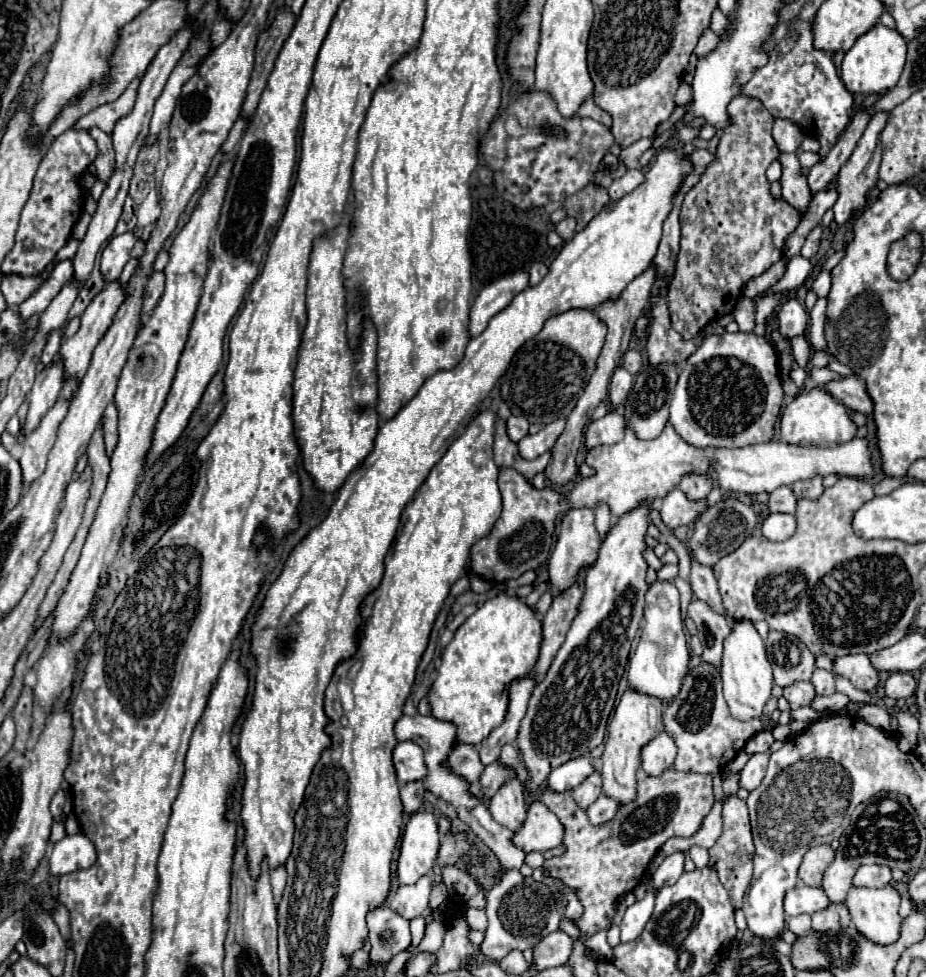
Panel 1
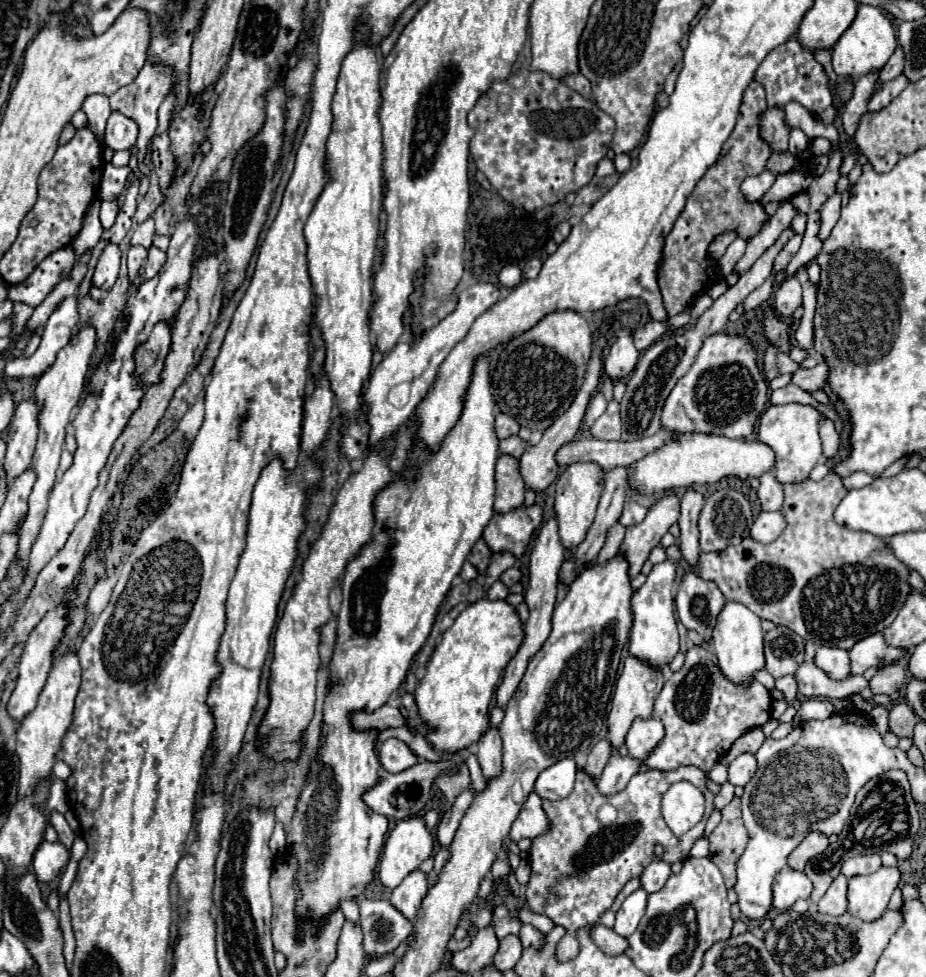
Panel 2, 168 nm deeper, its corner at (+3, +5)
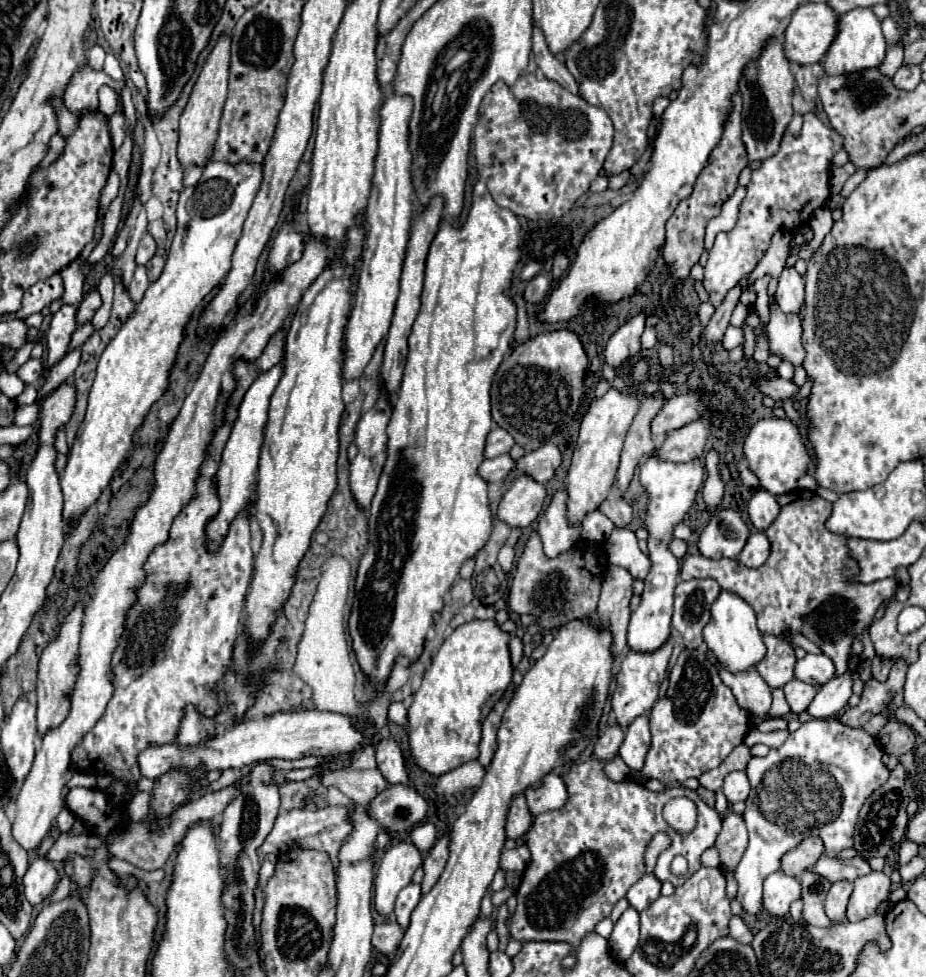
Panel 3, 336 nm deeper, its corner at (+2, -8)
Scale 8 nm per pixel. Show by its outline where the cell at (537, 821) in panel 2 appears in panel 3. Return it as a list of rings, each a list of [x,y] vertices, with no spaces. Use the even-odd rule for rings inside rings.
[[[521,794],[515,796],[511,806],[509,806],[509,814],[507,814],[507,824],[505,824],[507,836],[513,838],[513,840],[525,836],[531,828],[531,822],[533,822],[533,816],[527,810],[525,798]]]

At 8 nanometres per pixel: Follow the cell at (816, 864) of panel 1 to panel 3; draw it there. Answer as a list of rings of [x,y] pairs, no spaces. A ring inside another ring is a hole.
[[[805,838],[799,846],[789,850],[785,858],[781,858],[781,870],[787,876],[799,876],[801,872],[809,870],[819,856],[825,852],[821,838]]]

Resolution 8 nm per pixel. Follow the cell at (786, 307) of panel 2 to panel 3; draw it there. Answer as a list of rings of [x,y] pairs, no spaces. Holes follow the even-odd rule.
[[[785,266],[779,276],[779,286],[775,292],[775,300],[783,312],[799,312],[803,306],[805,282],[803,276],[795,270],[795,266]]]

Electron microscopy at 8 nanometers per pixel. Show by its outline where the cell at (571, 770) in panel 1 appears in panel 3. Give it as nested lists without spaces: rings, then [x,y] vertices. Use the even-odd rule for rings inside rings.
[[[551,772],[541,780],[541,784],[537,788],[525,790],[525,800],[527,800],[529,812],[533,816],[537,816],[541,812],[547,812],[547,810],[561,808],[567,802],[565,782],[561,780],[559,774]]]

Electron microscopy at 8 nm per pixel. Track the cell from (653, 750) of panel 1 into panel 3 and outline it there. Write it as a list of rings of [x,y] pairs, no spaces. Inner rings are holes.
[[[641,716],[635,718],[625,732],[623,744],[619,748],[621,760],[631,768],[631,770],[641,770],[643,766],[643,752],[647,752],[647,744],[651,744],[651,734],[649,734],[649,718]]]

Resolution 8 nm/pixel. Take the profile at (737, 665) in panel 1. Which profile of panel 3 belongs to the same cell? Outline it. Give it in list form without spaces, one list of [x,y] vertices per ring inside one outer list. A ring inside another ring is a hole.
[[[721,590],[717,600],[711,606],[711,620],[703,630],[703,640],[707,648],[719,658],[719,662],[729,672],[743,672],[755,668],[755,664],[765,656],[765,644],[761,632],[757,628],[753,608],[737,594],[729,590]]]

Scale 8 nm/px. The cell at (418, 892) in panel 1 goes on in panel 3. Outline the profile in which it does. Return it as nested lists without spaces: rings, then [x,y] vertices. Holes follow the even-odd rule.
[[[409,884],[407,888],[403,888],[399,892],[397,902],[395,902],[395,916],[397,916],[397,924],[403,930],[409,926],[409,916],[415,910],[419,900],[421,900],[421,886],[419,884]]]

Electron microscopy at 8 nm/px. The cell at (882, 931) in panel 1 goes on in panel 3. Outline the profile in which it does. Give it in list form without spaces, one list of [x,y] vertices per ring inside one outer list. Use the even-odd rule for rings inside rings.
[[[869,872],[857,878],[847,906],[847,920],[857,922],[861,918],[871,916],[877,906],[889,898],[889,888],[891,880],[885,872]]]

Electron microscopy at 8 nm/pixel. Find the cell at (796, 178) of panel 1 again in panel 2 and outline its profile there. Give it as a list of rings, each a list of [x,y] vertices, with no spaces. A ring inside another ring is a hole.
[[[766,109],[760,119],[760,133],[762,139],[768,141],[772,151],[788,151],[788,127],[784,123],[784,111],[782,109]]]

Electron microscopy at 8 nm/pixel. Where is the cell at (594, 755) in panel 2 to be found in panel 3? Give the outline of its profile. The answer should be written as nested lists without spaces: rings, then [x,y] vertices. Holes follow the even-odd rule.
[[[619,724],[607,726],[605,732],[599,736],[599,740],[595,744],[593,756],[597,760],[611,760],[613,756],[617,756],[617,750],[619,750],[619,746],[623,742],[623,736],[625,736],[625,730]]]

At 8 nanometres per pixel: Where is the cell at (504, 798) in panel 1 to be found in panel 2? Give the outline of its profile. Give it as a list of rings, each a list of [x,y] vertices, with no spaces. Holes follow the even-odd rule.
[[[488,729],[478,745],[478,761],[484,771],[486,781],[492,781],[492,777],[500,777],[502,769],[502,739],[498,729]]]

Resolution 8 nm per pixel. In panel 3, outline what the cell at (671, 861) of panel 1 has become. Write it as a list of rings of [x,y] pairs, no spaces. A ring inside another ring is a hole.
[[[647,872],[637,884],[633,884],[629,888],[625,898],[631,908],[641,912],[641,910],[649,908],[659,898],[659,890],[661,890],[661,882],[653,876],[653,872]]]

